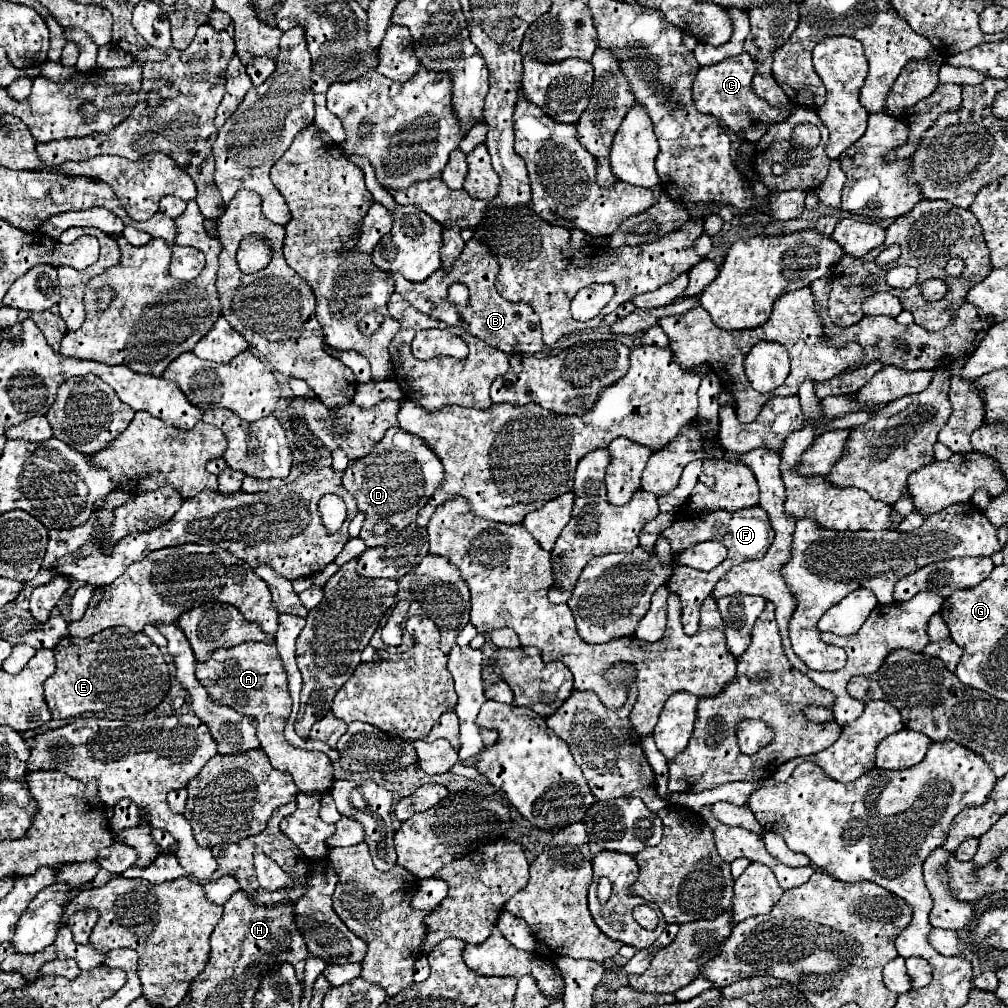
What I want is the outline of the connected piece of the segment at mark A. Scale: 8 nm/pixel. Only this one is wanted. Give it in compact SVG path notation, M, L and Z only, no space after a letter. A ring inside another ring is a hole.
M244 642L228 650L216 650L210 660L196 664L196 678L208 688L210 696L234 708L240 714L250 714L258 722L258 738L262 750L268 754L270 764L280 772L286 772L294 778L294 784L302 794L324 794L334 780L332 764L328 764L328 756L324 752L308 752L300 748L292 748L284 740L284 724L290 716L290 694L288 682L282 672L280 656L274 644L264 642Z

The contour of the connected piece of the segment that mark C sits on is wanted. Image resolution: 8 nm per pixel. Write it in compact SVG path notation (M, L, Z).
M742 52L740 58L732 56L718 64L702 66L692 84L696 108L704 114L716 116L732 132L736 132L740 138L750 140L750 142L760 140L772 122L780 122L780 120L788 118L788 116L780 116L780 110L772 110L772 106L768 102L764 102L760 96L756 96L756 92L752 88L754 72L756 72L754 60L750 58L748 52Z

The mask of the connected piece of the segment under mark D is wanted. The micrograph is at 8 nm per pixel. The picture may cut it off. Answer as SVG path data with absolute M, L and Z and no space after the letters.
M398 426L388 428L386 436L374 446L374 450L368 456L352 462L342 474L342 486L356 498L358 510L366 514L360 538L370 548L384 546L388 540L388 536L372 534L372 526L378 518L392 522L396 530L404 530L416 522L420 504L424 504L424 500L428 500L428 496L432 496L432 492L442 484L444 468L434 450L422 438L408 434Z

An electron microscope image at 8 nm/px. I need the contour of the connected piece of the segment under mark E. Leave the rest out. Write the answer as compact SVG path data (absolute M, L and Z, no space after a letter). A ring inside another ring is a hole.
M114 626L86 640L66 636L54 646L56 672L44 682L44 698L52 718L106 712L114 716L140 716L156 708L170 688L170 672L160 648L142 632Z

